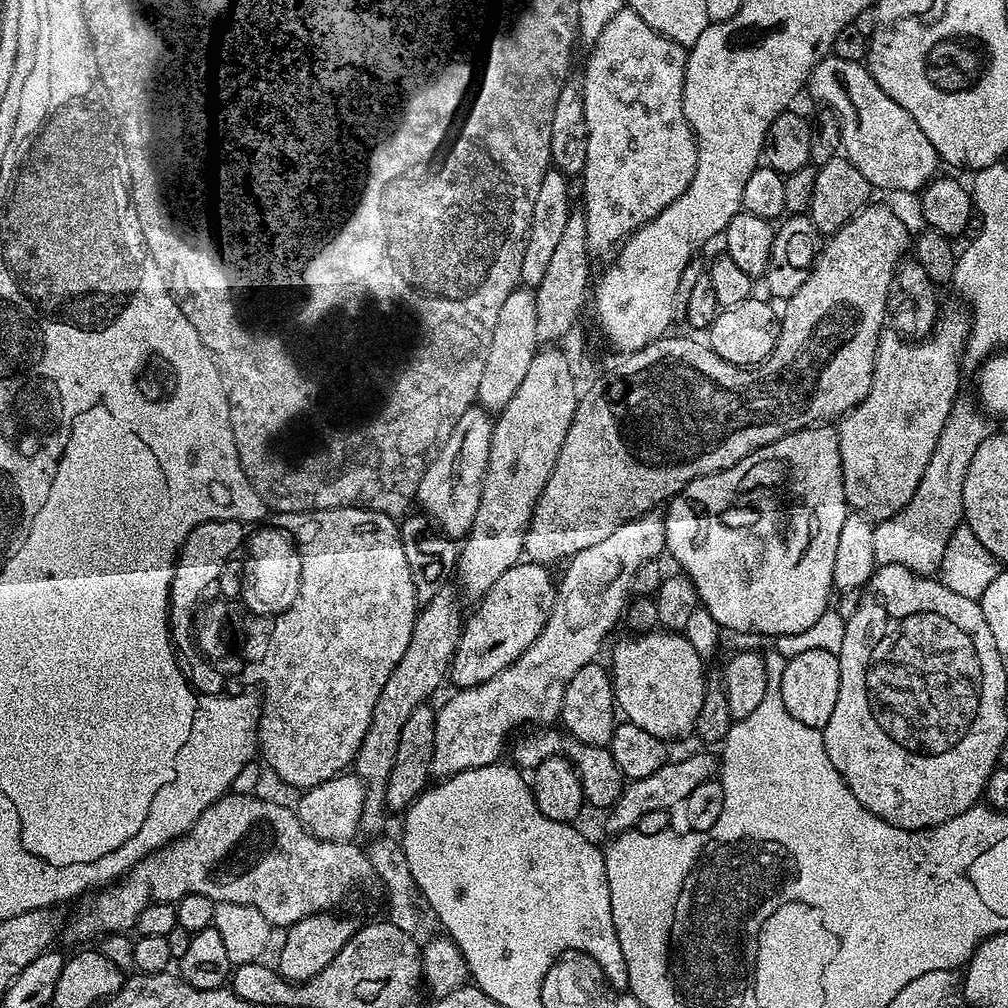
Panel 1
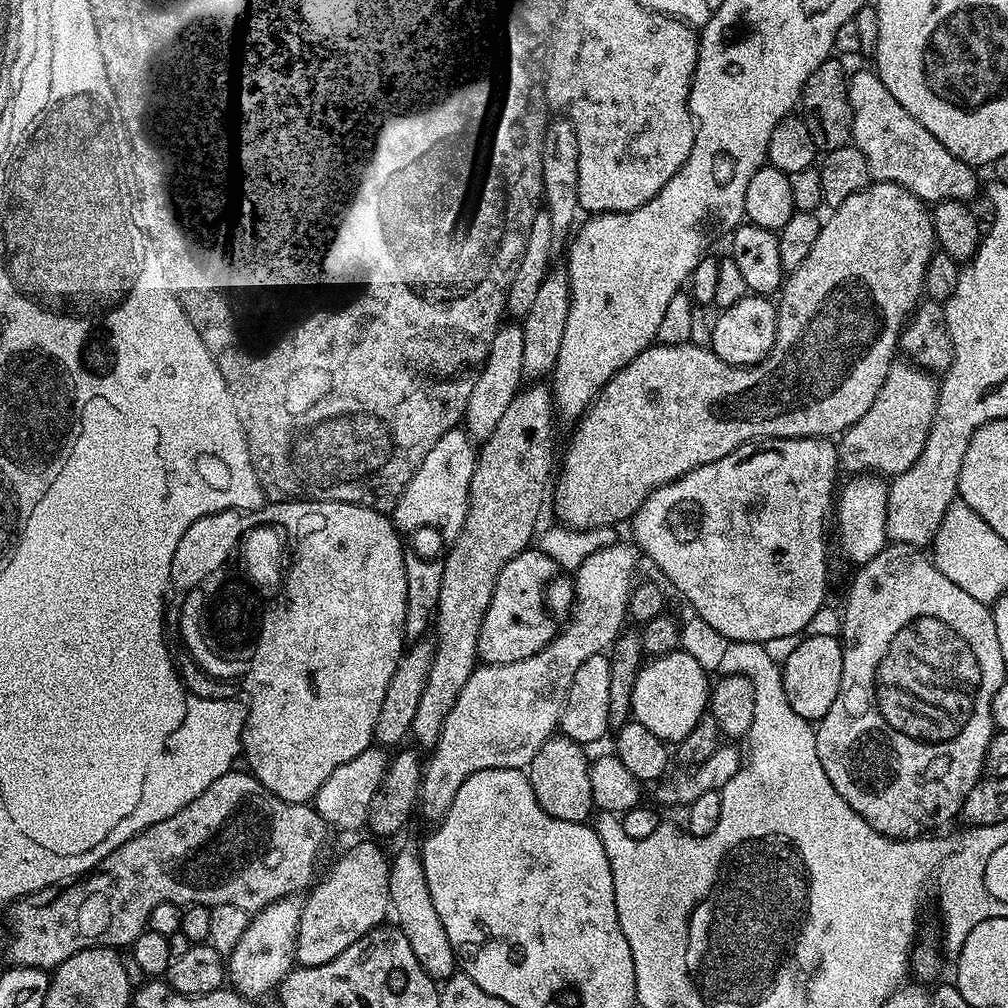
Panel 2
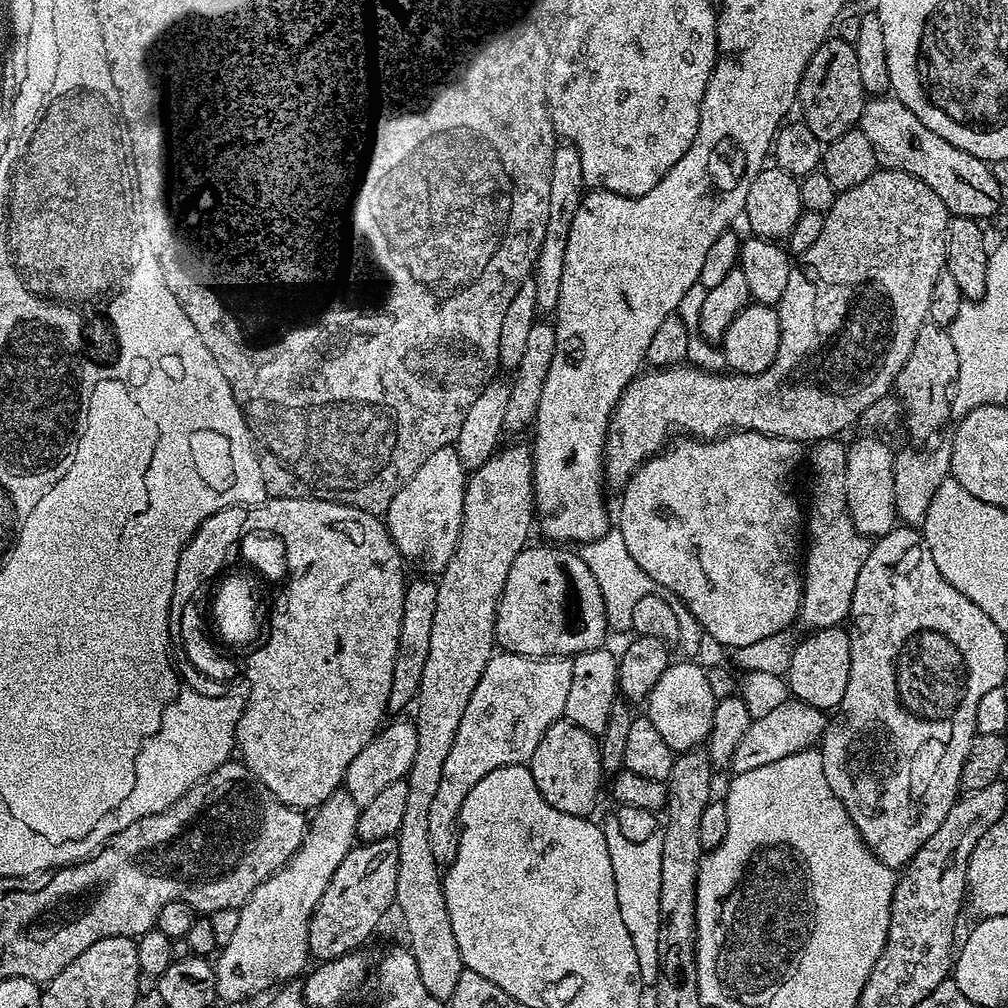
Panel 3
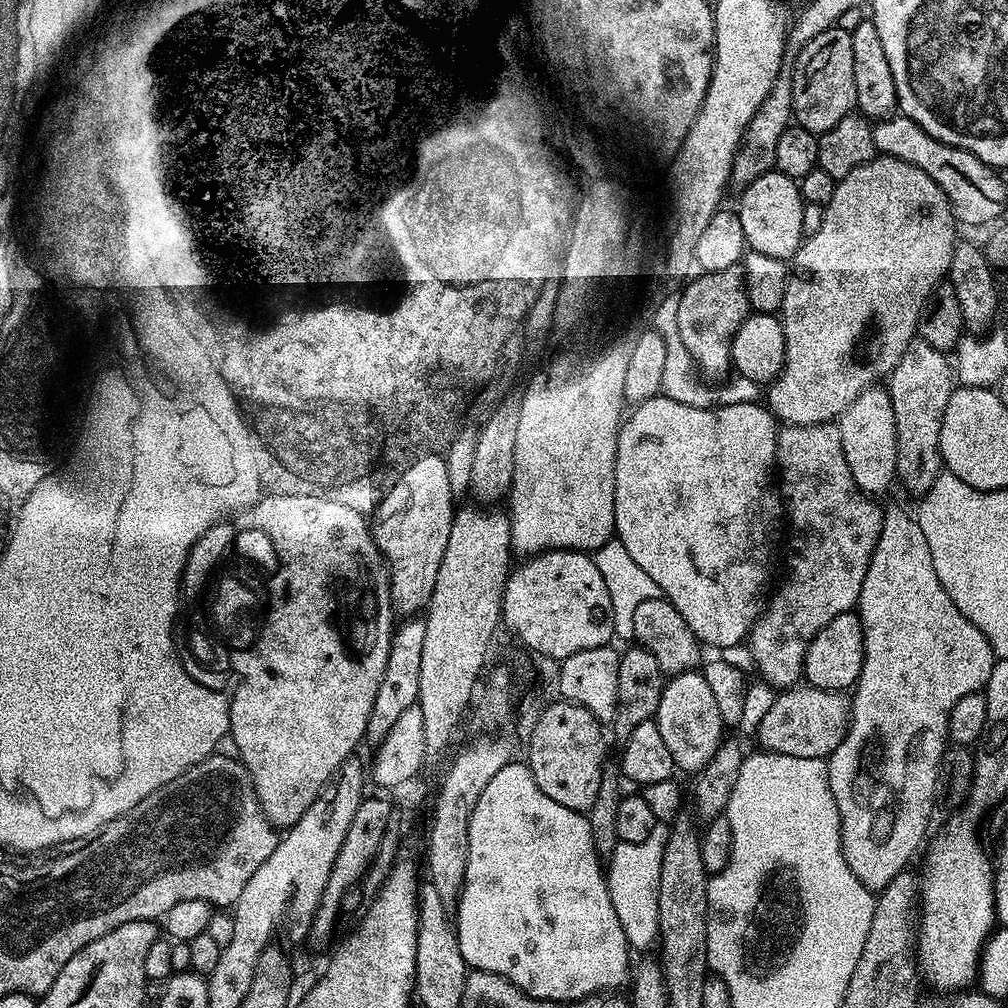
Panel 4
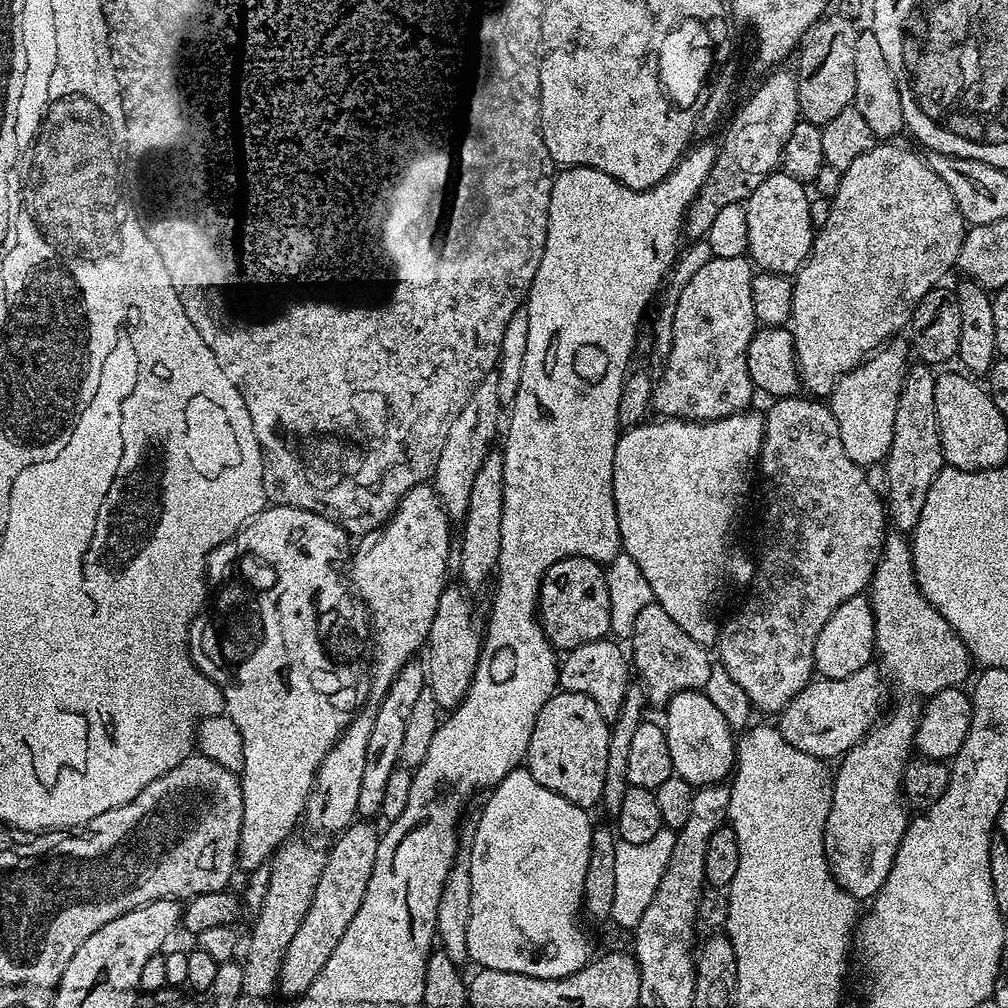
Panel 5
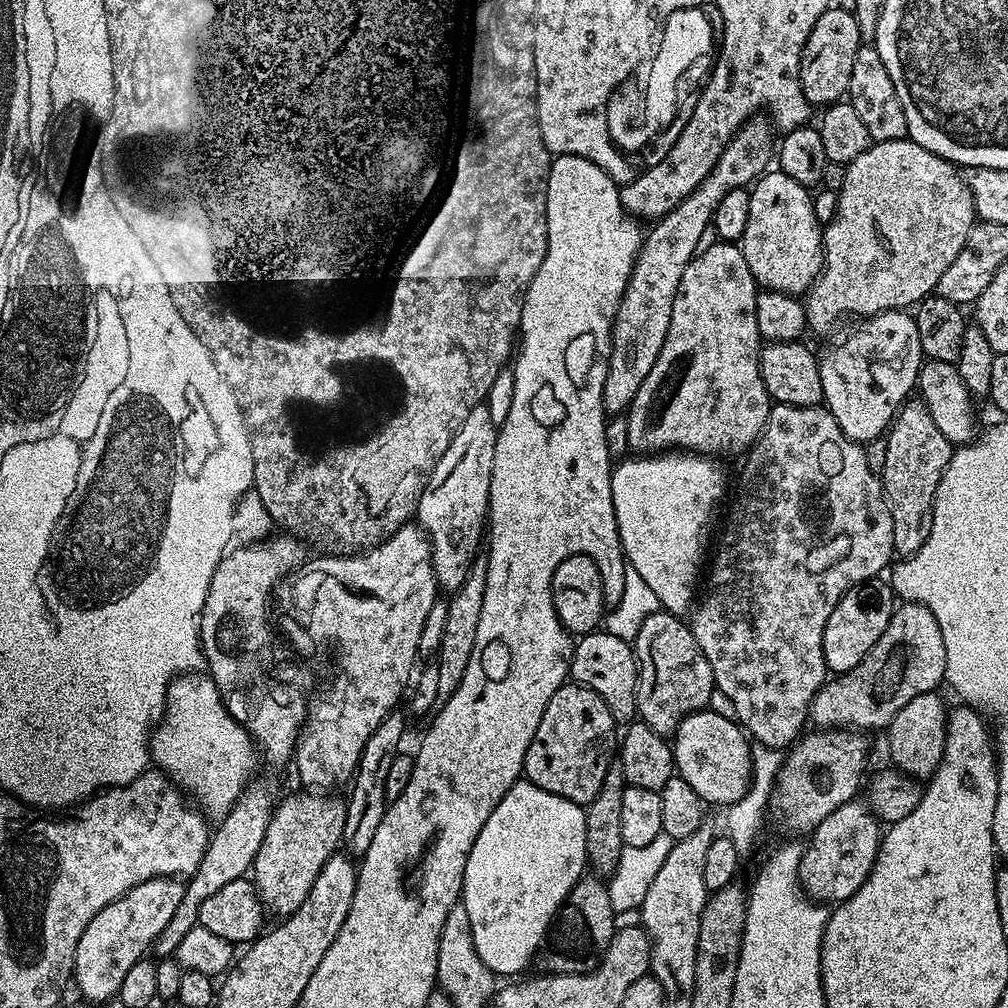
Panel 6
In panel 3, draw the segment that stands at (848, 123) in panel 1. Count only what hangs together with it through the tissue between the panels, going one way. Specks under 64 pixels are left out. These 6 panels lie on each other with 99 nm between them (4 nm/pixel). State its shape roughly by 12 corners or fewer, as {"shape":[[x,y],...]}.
{"shape":[[869,99],[858,127],[880,168],[926,182],[952,216],[984,222],[1000,180],[900,100]]}

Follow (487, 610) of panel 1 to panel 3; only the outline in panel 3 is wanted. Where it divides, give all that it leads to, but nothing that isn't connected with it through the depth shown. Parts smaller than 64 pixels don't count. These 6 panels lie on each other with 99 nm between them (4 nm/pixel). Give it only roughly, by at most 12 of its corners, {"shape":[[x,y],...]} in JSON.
{"shape":[[524,547],[496,611],[519,656],[594,650],[602,590],[575,551]]}

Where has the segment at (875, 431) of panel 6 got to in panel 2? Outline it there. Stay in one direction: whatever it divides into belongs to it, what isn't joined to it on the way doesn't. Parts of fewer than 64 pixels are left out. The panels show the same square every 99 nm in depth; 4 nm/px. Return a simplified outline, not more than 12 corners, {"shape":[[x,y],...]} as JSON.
{"shape":[[843,481],[834,500],[840,552],[859,566],[889,543],[888,484]]}

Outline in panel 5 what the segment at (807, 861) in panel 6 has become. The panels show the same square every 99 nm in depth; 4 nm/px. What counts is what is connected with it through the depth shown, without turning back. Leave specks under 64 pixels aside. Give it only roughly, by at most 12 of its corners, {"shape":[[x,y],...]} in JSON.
{"shape":[[917,713],[839,757],[824,853],[871,901],[908,829]]}

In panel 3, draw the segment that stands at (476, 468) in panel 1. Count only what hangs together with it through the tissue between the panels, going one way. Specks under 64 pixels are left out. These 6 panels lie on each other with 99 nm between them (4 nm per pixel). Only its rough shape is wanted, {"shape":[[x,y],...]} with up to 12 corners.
{"shape":[[434,450],[396,491],[386,527],[405,561],[443,572],[466,469]]}

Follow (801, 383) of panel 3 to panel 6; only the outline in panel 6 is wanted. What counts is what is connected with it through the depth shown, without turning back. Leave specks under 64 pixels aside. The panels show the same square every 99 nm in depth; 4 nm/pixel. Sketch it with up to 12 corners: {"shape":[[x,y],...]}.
{"shape":[[907,138],[846,165],[811,331],[935,293],[977,220]]}

